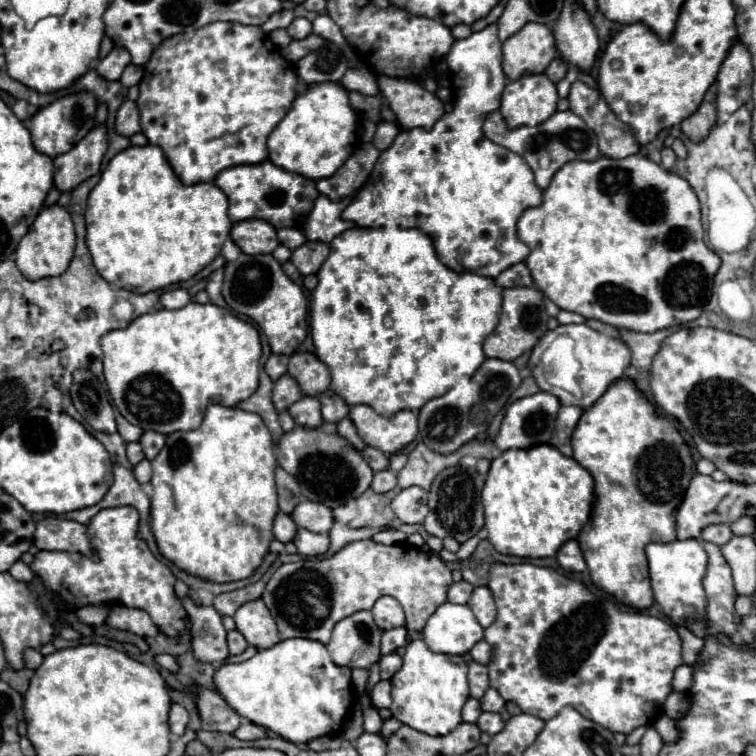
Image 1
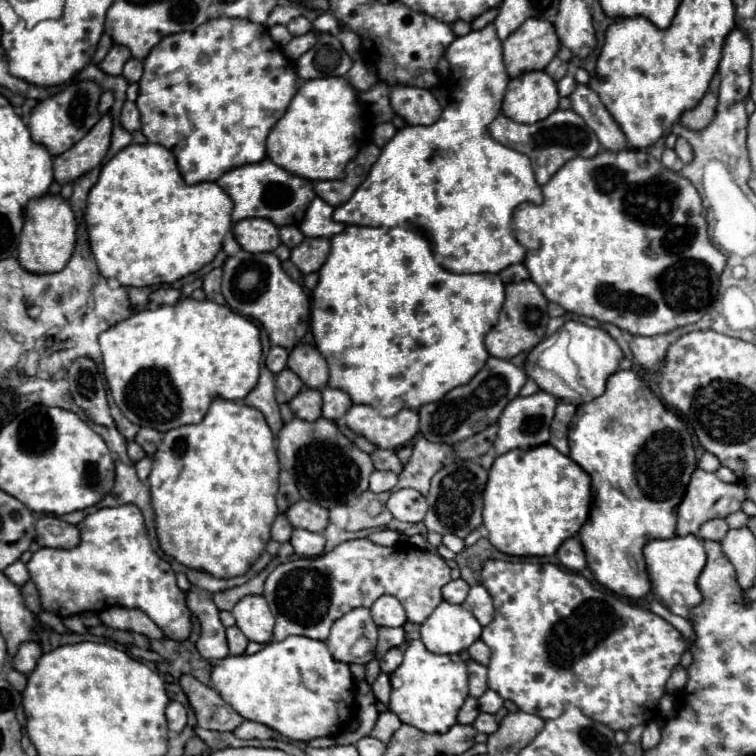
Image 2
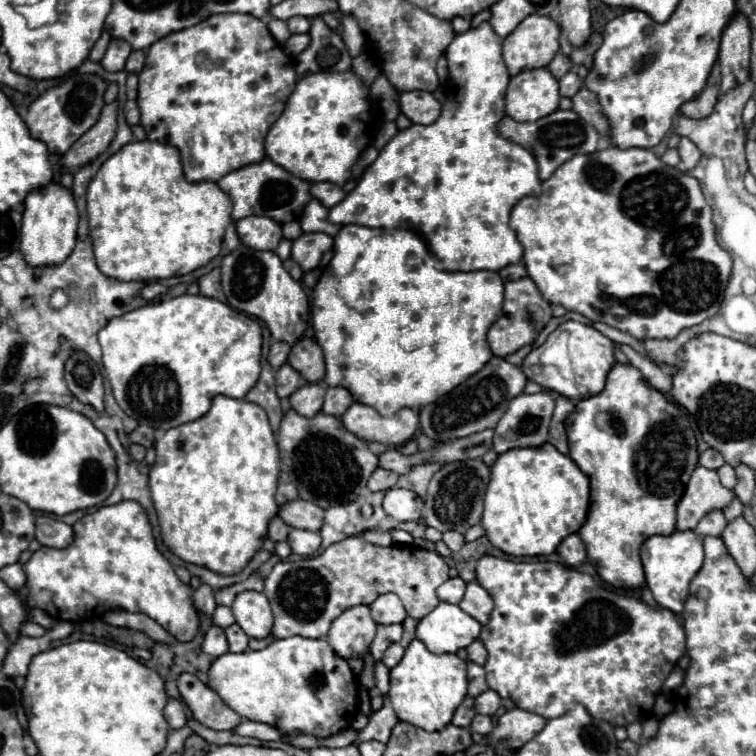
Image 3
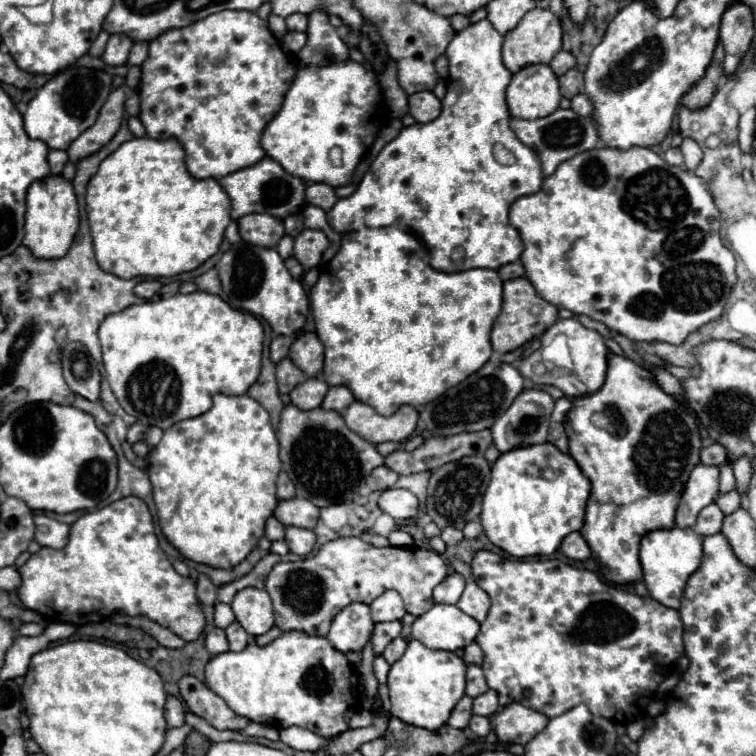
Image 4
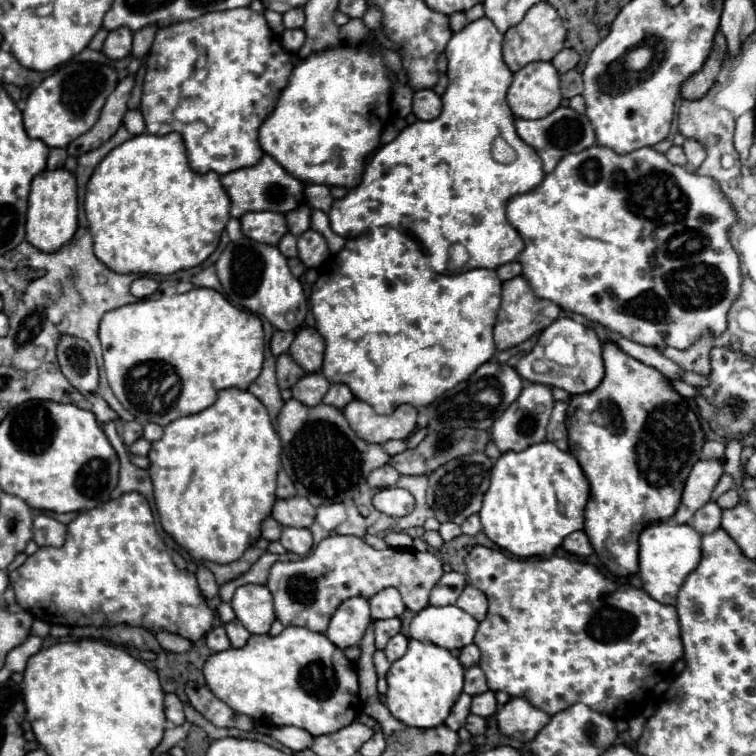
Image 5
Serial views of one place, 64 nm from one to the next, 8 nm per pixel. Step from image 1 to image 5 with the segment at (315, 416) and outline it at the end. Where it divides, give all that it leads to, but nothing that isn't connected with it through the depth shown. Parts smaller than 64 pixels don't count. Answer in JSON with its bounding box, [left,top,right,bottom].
[292,374,330,406]

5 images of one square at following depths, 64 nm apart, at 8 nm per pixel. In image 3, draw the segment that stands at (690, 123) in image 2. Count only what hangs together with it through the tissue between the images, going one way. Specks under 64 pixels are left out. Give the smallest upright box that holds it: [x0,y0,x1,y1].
[680,84,720,120]

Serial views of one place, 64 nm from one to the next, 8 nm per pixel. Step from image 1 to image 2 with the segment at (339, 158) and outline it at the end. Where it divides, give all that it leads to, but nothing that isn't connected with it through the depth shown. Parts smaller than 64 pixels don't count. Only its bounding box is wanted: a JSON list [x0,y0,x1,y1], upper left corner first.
[266,78,364,180]

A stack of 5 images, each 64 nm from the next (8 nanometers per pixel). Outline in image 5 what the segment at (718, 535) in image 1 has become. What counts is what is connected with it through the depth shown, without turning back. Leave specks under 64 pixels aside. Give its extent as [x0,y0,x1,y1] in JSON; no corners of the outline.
[692,502,722,534]

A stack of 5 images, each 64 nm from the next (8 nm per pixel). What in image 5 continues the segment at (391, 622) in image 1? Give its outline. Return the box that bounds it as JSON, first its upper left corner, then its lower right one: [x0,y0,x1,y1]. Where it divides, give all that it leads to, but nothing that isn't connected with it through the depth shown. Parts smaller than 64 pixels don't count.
[370,588,406,620]

